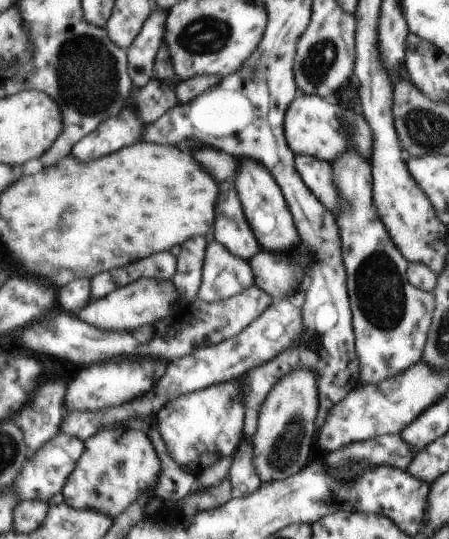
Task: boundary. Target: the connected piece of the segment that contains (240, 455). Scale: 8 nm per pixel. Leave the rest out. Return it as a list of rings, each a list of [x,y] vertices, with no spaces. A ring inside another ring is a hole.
[[[251,440],[244,442],[237,451],[231,469],[229,470],[229,478],[232,482],[232,495],[235,499],[242,499],[254,495],[262,488],[264,483],[262,478],[256,473],[254,465],[254,448]]]

